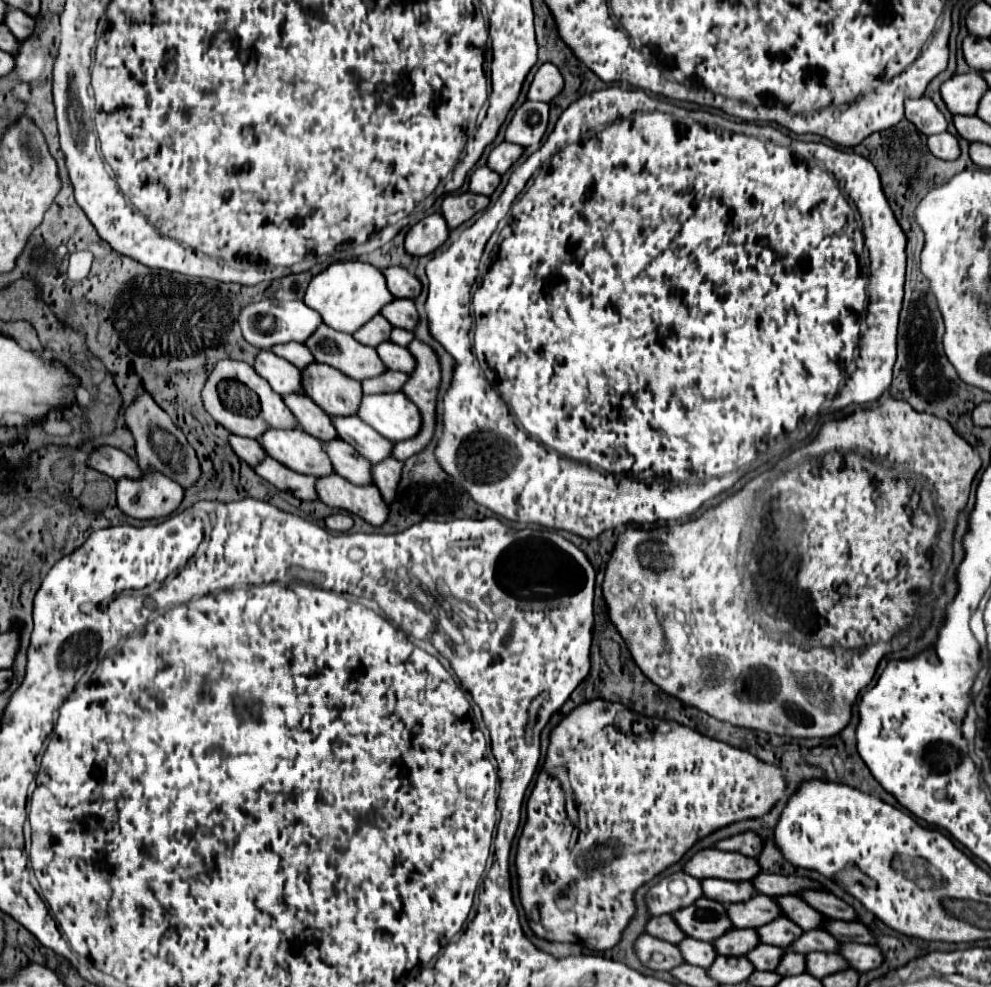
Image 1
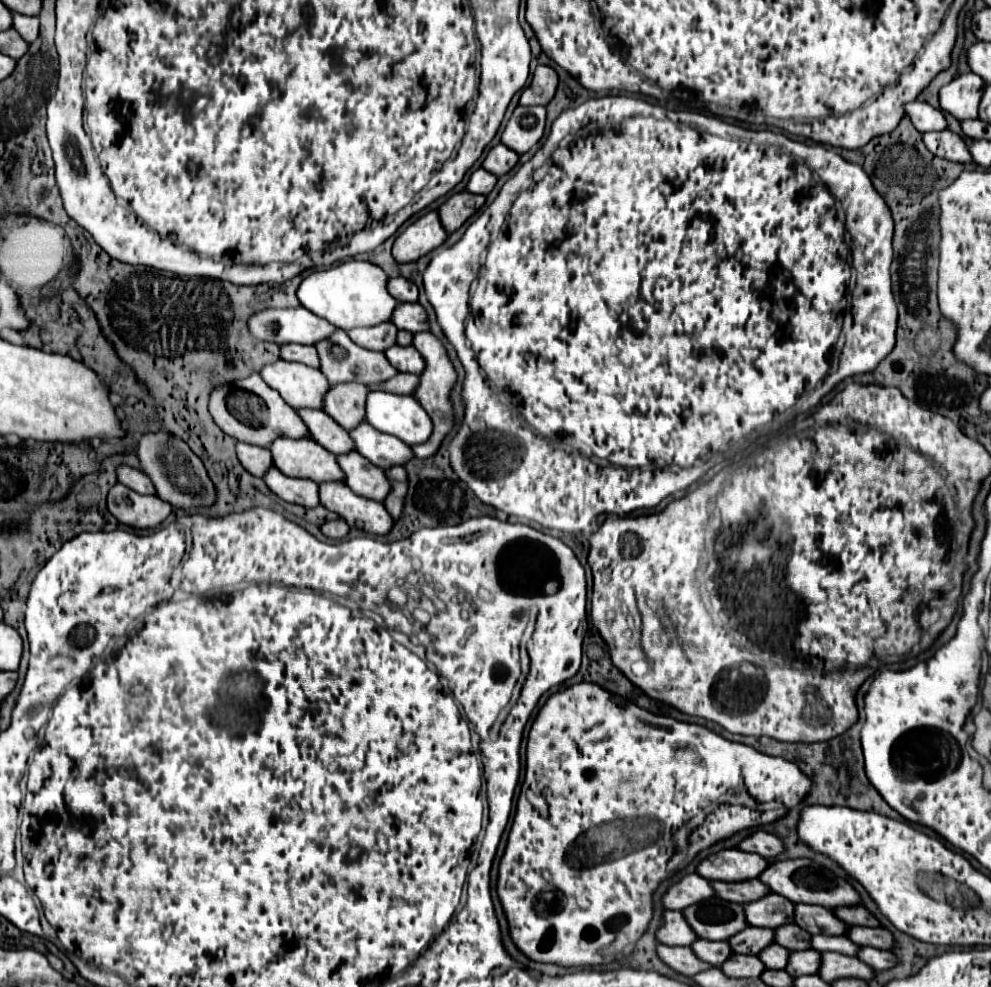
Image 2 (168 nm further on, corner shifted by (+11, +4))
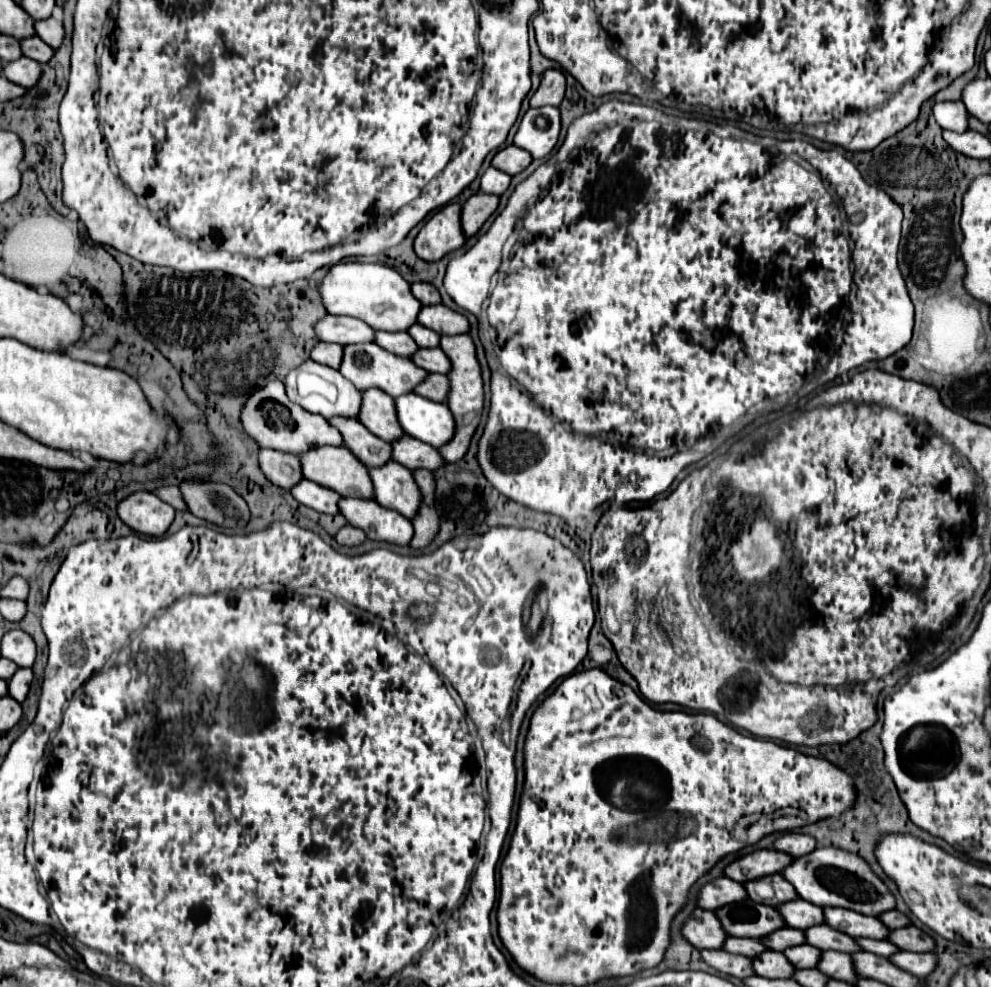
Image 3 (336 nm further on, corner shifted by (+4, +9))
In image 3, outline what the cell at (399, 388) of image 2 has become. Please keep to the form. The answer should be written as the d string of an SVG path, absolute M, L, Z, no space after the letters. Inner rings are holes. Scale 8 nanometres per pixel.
M429 373L413 391L431 401L445 401L445 393L449 391L449 381L445 375Z

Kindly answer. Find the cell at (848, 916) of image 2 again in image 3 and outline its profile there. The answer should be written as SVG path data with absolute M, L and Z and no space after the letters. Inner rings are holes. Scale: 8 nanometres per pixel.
M895 909L881 913L877 919L879 919L883 925L889 925L889 929L899 929L899 927L909 925L909 919L907 919L905 915L901 915L899 911L895 911Z

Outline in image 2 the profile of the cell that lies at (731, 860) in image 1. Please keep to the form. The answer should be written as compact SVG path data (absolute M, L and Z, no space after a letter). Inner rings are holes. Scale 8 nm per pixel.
M724 850L718 856L706 858L698 866L698 874L710 882L742 882L750 878L758 878L762 870L766 870L770 862L758 854L742 852L742 850Z

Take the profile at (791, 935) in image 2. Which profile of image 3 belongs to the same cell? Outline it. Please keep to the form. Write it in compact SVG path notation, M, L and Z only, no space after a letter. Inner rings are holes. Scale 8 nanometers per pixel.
M825 923L805 929L805 941L807 945L813 945L817 949L837 949L843 953L853 953L853 949L857 949L857 945L853 945L853 937L837 933L835 929L829 929Z

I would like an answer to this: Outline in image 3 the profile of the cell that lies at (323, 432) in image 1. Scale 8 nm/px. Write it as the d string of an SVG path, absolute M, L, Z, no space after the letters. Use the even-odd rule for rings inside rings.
M331 417L327 419L343 437L343 445L367 467L385 465L389 461L389 443L375 437L353 417Z

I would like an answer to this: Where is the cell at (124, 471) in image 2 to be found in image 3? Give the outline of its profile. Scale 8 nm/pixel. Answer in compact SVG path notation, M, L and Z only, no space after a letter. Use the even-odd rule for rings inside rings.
M163 485L163 487L157 487L155 491L153 491L157 497L161 497L163 501L167 501L171 507L175 507L175 509L187 509L187 505L185 505L185 501L183 501L183 497L181 497L181 493L179 493L179 489L175 487L175 485Z

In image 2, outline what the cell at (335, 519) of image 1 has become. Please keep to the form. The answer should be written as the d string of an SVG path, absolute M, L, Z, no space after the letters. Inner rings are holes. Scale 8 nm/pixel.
M338 518L338 520L332 520L332 522L322 524L320 530L322 530L324 536L328 536L332 540L342 540L350 532L350 526L342 518Z

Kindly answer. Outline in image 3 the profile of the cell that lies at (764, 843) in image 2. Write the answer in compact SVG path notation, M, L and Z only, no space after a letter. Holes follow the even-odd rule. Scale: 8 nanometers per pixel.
M783 833L775 843L773 847L777 851L783 851L791 857L801 857L803 853L811 853L815 849L815 839L809 837L809 835L803 835L803 833Z

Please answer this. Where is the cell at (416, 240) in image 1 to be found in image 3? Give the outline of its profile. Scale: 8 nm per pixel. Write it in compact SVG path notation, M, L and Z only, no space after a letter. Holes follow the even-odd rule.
M449 203L437 209L431 219L421 227L413 241L413 251L423 261L439 261L449 251L459 249L465 243L461 233L461 205Z

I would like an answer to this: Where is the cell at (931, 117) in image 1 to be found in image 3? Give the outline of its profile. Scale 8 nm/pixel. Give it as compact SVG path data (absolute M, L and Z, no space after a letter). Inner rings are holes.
M947 101L947 103L935 103L933 105L935 121L941 129L951 129L957 133L967 131L967 109L961 101Z

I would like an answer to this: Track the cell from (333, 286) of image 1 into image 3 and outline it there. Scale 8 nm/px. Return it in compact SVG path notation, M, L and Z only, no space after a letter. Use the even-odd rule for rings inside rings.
M347 261L333 265L321 279L319 295L327 313L357 317L381 331L407 331L421 309L421 303L409 293L409 283L395 269L379 263Z

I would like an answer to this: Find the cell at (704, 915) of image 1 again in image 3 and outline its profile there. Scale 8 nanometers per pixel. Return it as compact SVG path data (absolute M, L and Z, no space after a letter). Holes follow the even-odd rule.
M741 901L741 903L729 903L725 907L719 907L713 911L717 919L721 921L725 933L733 937L765 937L773 929L785 927L781 917L777 917L775 907L767 907L755 901Z

